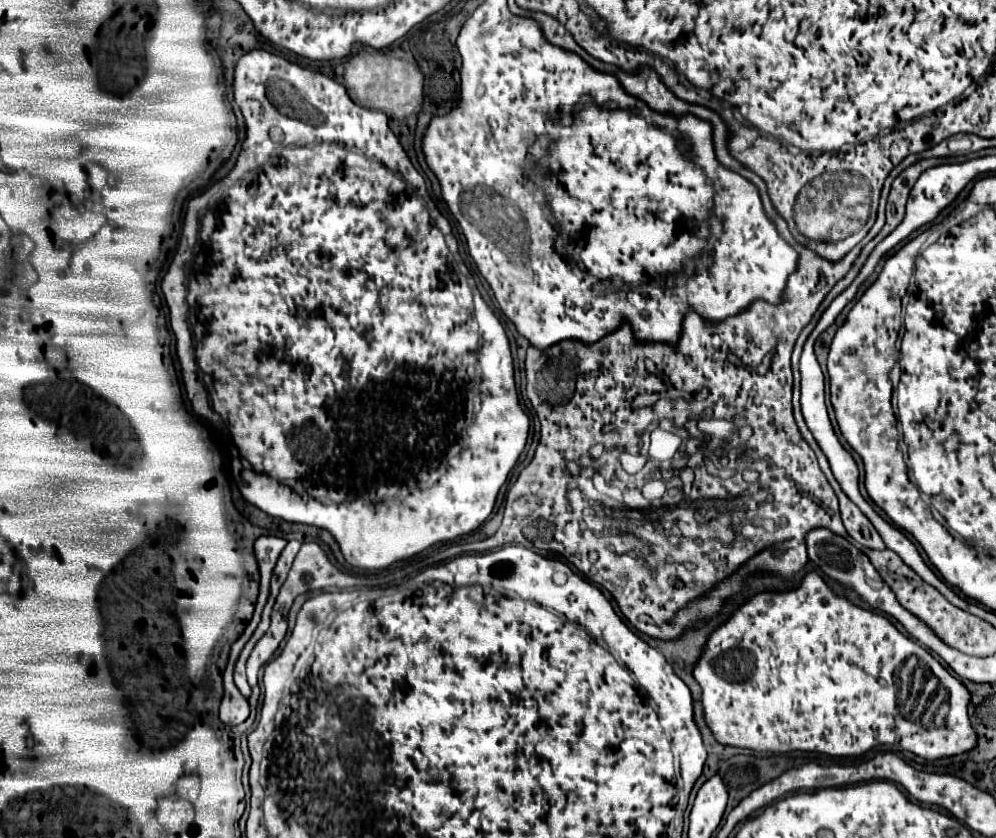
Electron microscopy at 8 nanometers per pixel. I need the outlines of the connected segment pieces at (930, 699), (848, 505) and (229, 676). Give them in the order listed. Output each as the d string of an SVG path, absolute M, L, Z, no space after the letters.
M811 572L803 578L801 586L797 586L795 590L783 592L783 594L757 594L747 602L747 618L729 618L721 628L717 628L705 650L703 650L703 658L699 658L693 676L697 678L697 682L703 688L703 706L705 706L705 720L709 724L709 728L713 730L717 742L727 744L727 746L741 746L741 748L751 748L757 752L769 750L769 752L789 752L789 750L817 750L829 756L861 756L863 752L871 750L873 746L879 744L895 744L903 750L909 750L921 758L927 760L935 760L941 756L955 756L961 752L967 752L973 748L975 744L975 734L967 716L967 704L969 704L969 692L967 688L961 684L961 680L957 680L953 674L947 672L947 668L943 668L943 664L931 656L923 646L919 646L917 642L905 638L885 616L881 614L873 614L871 610L863 610L855 604L851 604L847 600L847 596L837 594L833 588L829 588L825 584L825 580Z
M835 478L829 480L829 484L833 486L837 498L839 498L839 506L841 506L841 518L843 518L843 524L847 528L847 534L863 544L865 548L873 548L873 550L881 550L885 548L881 536L877 534L877 530L873 528L873 524L865 518L865 514L847 498L847 494L841 490L841 486L837 484Z
M231 656L231 662L223 674L225 680L225 696L221 700L221 722L227 726L235 726L247 720L249 716L249 702L247 698L237 690L233 682L233 662L235 656Z

